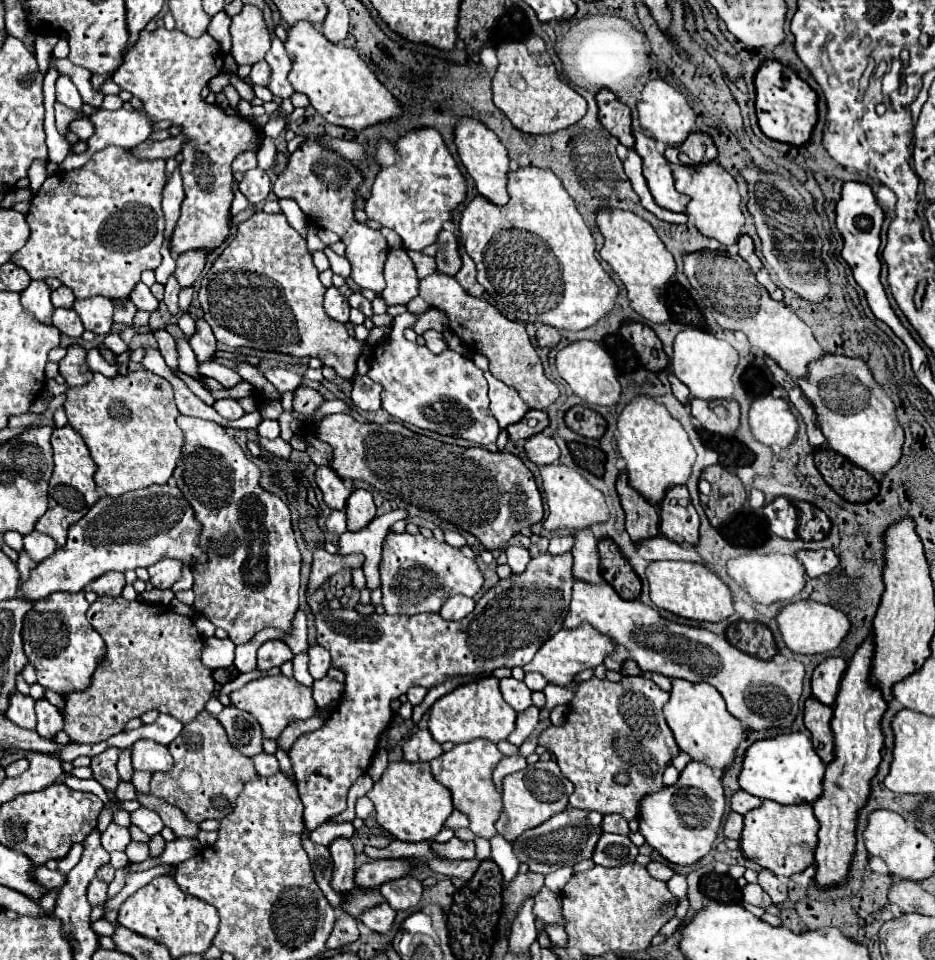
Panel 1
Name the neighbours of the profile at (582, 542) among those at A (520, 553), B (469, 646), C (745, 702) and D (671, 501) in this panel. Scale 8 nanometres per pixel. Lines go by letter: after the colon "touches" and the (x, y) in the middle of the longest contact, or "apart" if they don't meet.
A: apart
B: touches (572, 564)
C: touches (587, 581)
D: apart

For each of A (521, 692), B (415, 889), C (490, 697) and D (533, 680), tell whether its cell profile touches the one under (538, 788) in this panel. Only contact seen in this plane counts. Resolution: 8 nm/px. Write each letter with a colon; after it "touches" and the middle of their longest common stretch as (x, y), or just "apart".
A: apart
B: apart
C: apart
D: apart

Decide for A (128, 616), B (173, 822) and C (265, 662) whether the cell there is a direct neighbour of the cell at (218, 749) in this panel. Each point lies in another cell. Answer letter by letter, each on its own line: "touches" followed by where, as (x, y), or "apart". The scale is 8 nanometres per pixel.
A: touches (194, 718)
B: touches (177, 808)
C: apart

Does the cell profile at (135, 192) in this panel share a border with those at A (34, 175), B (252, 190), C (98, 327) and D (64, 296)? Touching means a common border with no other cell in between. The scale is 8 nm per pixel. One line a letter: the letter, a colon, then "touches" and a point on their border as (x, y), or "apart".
A: touches (40, 186)
B: apart
C: touches (94, 296)
D: touches (70, 289)

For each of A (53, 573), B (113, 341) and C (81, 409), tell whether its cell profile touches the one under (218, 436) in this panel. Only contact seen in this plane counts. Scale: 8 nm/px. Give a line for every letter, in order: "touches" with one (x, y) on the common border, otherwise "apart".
A: touches (197, 522)
B: apart
C: touches (182, 444)

